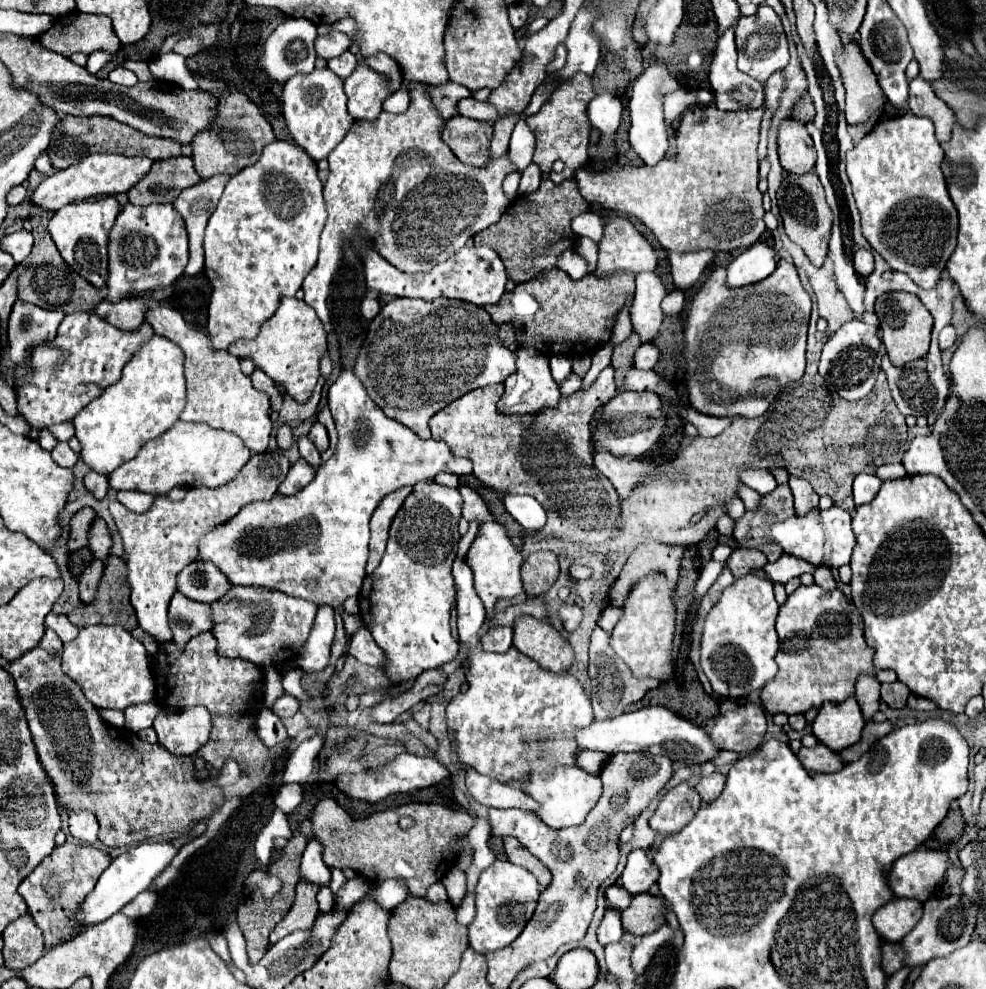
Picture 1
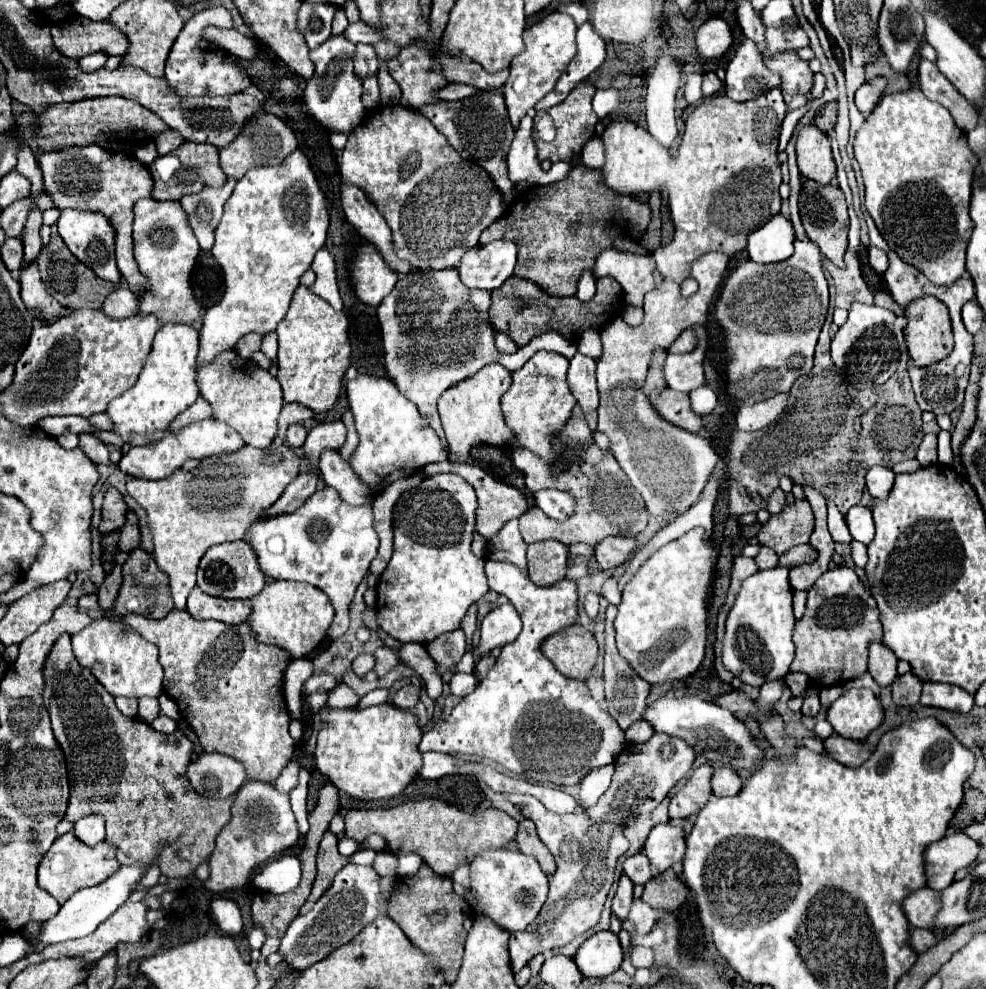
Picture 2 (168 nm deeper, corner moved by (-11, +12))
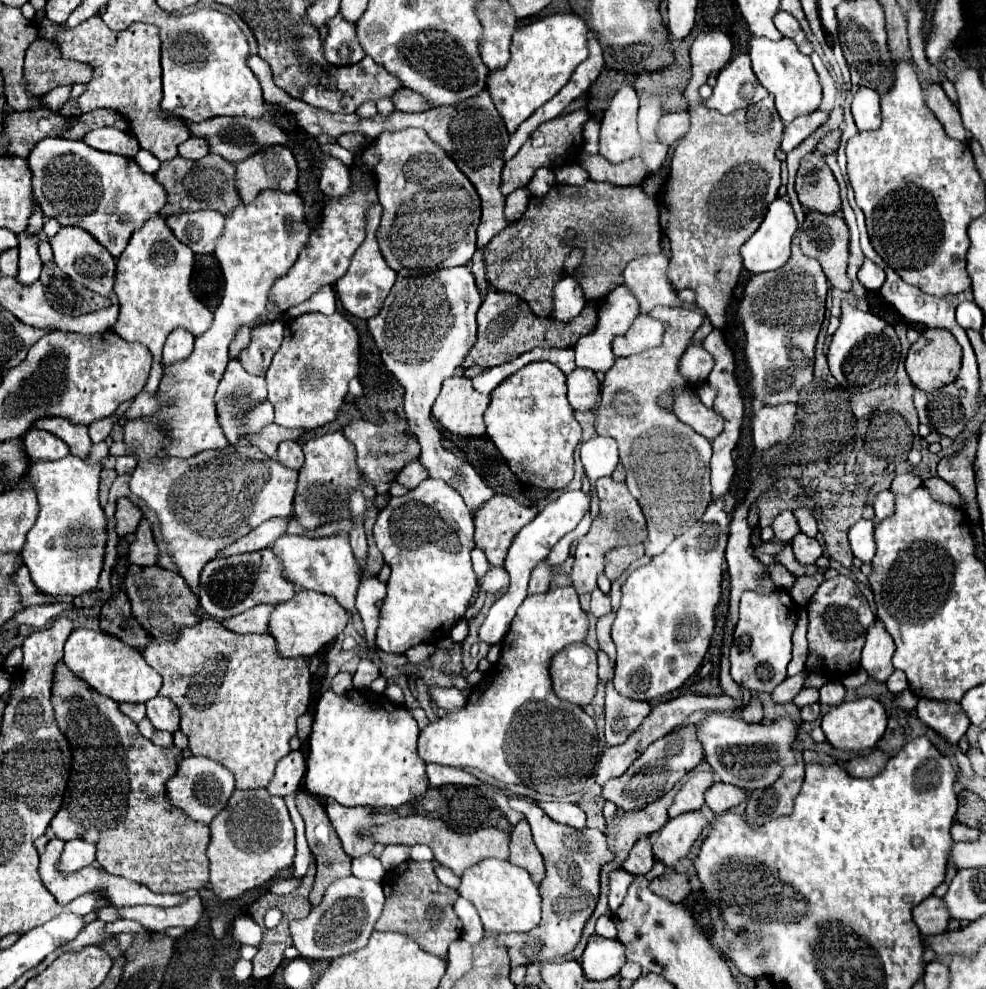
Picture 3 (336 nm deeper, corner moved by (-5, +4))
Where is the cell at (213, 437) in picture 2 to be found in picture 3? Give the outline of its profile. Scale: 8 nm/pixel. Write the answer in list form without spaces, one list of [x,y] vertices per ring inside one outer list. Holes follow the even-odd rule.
[[[120,456],[118,462],[116,462],[116,472],[118,474],[134,472],[134,468],[136,468],[136,458],[134,456]]]

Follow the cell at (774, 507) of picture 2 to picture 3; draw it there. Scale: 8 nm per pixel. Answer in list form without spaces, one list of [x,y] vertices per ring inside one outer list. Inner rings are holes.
[[[784,510],[784,512],[780,512],[780,514],[774,518],[772,530],[774,530],[774,534],[776,534],[778,538],[782,538],[784,542],[790,542],[790,540],[794,538],[794,534],[800,532],[798,522],[796,522],[796,518],[792,516],[790,510]]]

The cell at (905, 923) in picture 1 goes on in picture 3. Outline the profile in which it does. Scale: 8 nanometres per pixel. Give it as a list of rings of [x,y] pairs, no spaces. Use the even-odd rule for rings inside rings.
[[[928,896],[918,906],[914,906],[912,918],[920,928],[922,936],[942,934],[950,920],[950,916],[946,916],[946,906],[942,904],[942,898],[936,898],[936,896]]]

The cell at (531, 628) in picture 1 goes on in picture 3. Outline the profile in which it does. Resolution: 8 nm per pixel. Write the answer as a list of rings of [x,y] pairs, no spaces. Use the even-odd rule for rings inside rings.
[[[580,642],[560,650],[550,660],[550,678],[554,692],[572,704],[586,706],[596,692],[596,652]]]

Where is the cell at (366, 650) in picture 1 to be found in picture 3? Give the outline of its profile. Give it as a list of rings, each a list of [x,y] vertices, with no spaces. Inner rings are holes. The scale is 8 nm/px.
[[[428,686],[428,696],[430,700],[440,706],[446,708],[450,712],[456,712],[458,708],[462,708],[462,704],[466,704],[466,698],[456,690],[456,688],[442,688],[442,686]]]

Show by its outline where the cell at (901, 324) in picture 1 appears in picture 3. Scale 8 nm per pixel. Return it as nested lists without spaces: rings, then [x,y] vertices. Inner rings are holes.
[[[924,328],[924,332],[918,336],[918,340],[910,346],[906,356],[906,372],[912,380],[912,384],[920,390],[936,390],[942,384],[948,384],[958,376],[962,360],[962,350],[958,348],[958,342],[948,330],[942,328]]]

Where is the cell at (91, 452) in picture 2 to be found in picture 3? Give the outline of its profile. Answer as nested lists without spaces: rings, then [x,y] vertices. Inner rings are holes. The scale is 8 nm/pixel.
[[[50,418],[50,420],[38,420],[38,424],[34,424],[34,428],[42,428],[54,436],[60,436],[70,452],[82,460],[88,458],[90,448],[92,448],[92,440],[88,436],[88,428],[82,424],[70,424],[68,420],[58,420],[58,418]]]

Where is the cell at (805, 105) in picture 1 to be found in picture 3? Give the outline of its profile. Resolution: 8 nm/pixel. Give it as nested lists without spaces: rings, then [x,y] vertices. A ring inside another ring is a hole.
[[[832,130],[832,132],[828,132],[828,134],[818,142],[816,150],[826,156],[826,154],[836,152],[836,150],[838,150],[838,144],[840,144],[840,130]]]

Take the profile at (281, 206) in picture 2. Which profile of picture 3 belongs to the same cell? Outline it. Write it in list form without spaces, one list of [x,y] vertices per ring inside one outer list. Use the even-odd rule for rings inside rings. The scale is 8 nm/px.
[[[266,188],[258,192],[254,202],[240,202],[230,210],[214,250],[224,274],[222,302],[214,312],[212,326],[196,338],[194,352],[166,370],[166,376],[162,378],[162,388],[166,390],[166,396],[174,396],[174,404],[162,408],[154,420],[134,420],[134,424],[124,426],[124,442],[136,444],[134,454],[138,458],[190,458],[202,450],[228,446],[228,440],[218,428],[214,406],[214,394],[228,364],[228,346],[242,326],[256,328],[266,322],[284,320],[284,312],[280,316],[268,316],[270,290],[274,282],[294,266],[294,260],[298,260],[298,254],[306,248],[310,234],[312,228],[306,220],[304,200],[294,192]]]

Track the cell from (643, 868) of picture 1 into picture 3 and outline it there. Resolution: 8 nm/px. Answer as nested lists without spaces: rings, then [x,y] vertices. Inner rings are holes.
[[[688,812],[686,816],[676,816],[668,820],[664,828],[652,838],[652,852],[656,862],[672,868],[680,858],[684,858],[694,840],[708,826],[708,820],[700,812]]]

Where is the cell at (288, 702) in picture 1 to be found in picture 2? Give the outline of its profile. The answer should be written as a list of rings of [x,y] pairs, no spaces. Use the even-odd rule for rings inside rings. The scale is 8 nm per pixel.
[[[314,674],[308,678],[308,682],[304,684],[304,694],[312,694],[312,692],[318,692],[318,690],[324,690],[324,692],[330,692],[334,686],[338,686],[338,680],[330,674]]]

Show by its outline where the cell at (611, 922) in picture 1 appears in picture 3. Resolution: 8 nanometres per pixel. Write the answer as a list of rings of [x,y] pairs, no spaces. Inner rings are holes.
[[[616,870],[610,874],[610,910],[616,912],[622,900],[626,898],[626,890],[630,888],[634,876],[630,876],[624,870]]]

